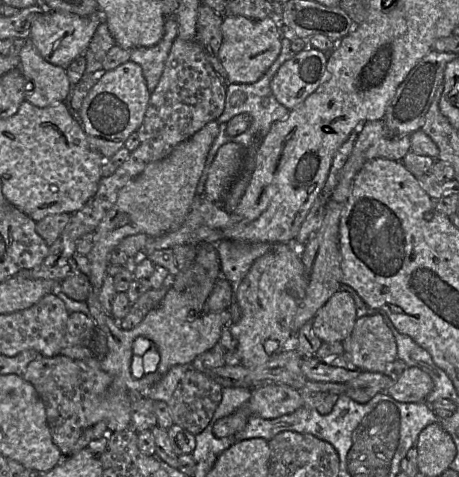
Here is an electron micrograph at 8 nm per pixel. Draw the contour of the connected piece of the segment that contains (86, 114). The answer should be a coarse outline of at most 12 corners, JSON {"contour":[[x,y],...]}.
{"contour":[[128,61],[101,72],[79,113],[104,159],[141,126],[150,95]]}

